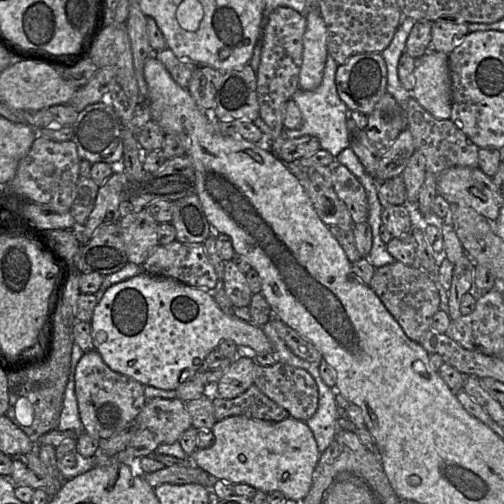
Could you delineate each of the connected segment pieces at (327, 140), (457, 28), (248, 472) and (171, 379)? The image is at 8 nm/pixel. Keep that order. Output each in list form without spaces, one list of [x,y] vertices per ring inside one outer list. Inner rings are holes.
[[[327,55],[324,74],[321,84],[313,91],[304,91],[298,89],[292,96],[292,100],[297,105],[303,118],[303,124],[299,129],[282,130],[285,135],[282,138],[297,139],[305,135],[310,135],[318,138],[320,149],[328,151],[336,157],[345,148],[349,147],[349,139],[346,129],[348,113],[350,112],[344,102],[340,99],[336,85],[336,71],[338,68],[337,62],[331,55]]]
[[[441,18],[432,22],[430,50],[449,55],[469,34],[468,24],[455,18]]]
[[[230,416],[215,423],[212,428],[214,444],[206,449],[196,449],[189,456],[194,465],[217,479],[234,484],[245,483],[259,491],[270,493],[280,491],[287,500],[302,502],[314,481],[314,470],[318,464],[320,451],[311,429],[304,421],[288,417],[282,421],[249,419],[245,416]]]
[[[144,271],[109,287],[95,307],[90,323],[95,350],[113,371],[133,378],[143,386],[162,390],[176,390],[188,378],[187,374],[202,369],[207,355],[217,349],[223,340],[249,347],[257,354],[272,353],[271,342],[261,327],[224,314],[210,293]]]

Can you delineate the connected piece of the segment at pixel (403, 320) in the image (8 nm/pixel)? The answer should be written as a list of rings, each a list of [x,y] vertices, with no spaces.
[[[394,261],[391,264],[375,268],[369,286],[398,322],[405,334],[415,342],[420,342],[424,333],[430,329],[432,317],[438,310],[441,310],[440,293],[435,279],[418,266],[407,266],[401,262]]]

